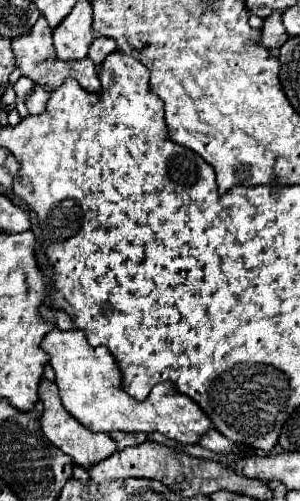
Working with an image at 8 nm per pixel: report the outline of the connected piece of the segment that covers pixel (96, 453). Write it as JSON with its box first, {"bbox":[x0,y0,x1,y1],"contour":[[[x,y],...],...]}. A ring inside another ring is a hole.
{"bbox":[40,381,116,469],"contour":[[[42,381],[40,383],[40,401],[44,403],[44,415],[40,419],[42,431],[44,435],[58,447],[62,449],[66,455],[70,455],[74,459],[76,465],[88,469],[100,461],[104,461],[104,457],[110,457],[112,453],[116,453],[116,443],[108,433],[92,433],[90,429],[86,429],[82,423],[78,423],[62,405],[60,395],[58,395],[58,387],[56,383],[50,381]]]}

